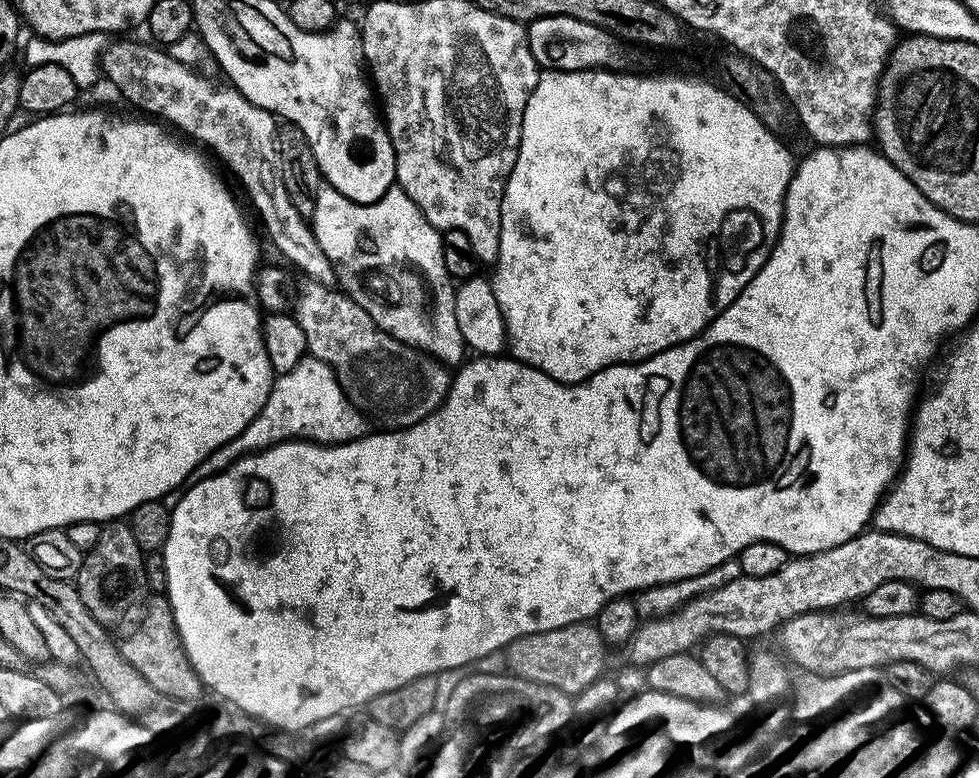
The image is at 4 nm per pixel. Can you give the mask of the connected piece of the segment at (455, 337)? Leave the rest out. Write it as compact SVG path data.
M323 186L318 190L317 206L310 219L310 227L326 258L330 258L336 266L345 264L348 270L355 270L362 264L383 262L388 258L384 252L387 246L389 253L421 263L420 268L428 272L428 280L432 280L432 288L436 288L436 297L441 306L436 318L422 318L428 322L424 324L424 332L418 328L418 318L410 318L408 332L402 334L400 340L424 355L434 357L445 366L459 365L465 359L464 339L455 317L455 285L442 262L441 233L424 217L422 210L418 210L415 202L402 189L393 186L381 200L372 204L359 204L346 198L338 190Z

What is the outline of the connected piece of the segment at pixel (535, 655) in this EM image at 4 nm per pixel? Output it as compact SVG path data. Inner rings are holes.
M595 623L571 624L558 630L546 630L538 634L526 634L506 649L506 668L513 676L520 676L530 682L554 686L568 696L575 698L590 682L605 675L604 663L607 662L606 645L596 629Z

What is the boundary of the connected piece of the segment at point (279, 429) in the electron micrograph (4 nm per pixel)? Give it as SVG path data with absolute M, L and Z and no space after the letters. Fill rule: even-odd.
M305 354L294 366L294 370L281 372L273 379L270 398L266 398L266 406L230 442L218 446L187 479L189 485L202 482L206 478L218 475L223 468L229 468L236 460L254 452L261 452L264 448L273 448L276 444L283 444L286 440L299 438L310 440L314 444L345 444L347 440L356 440L365 435L365 413L355 408L348 400L348 393L340 384L336 372L326 362Z

